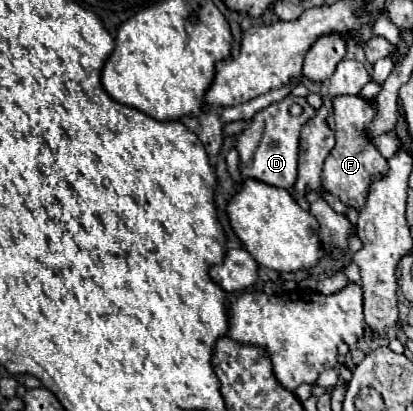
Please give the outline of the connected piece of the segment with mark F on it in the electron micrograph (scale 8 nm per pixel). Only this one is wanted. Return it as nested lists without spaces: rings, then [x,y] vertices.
[[[335,96],[333,98],[333,118],[335,118],[335,138],[337,144],[331,150],[323,166],[323,190],[335,194],[345,206],[361,210],[365,204],[365,194],[369,192],[369,182],[385,174],[385,158],[373,146],[367,136],[367,128],[375,118],[375,104],[361,96]]]

